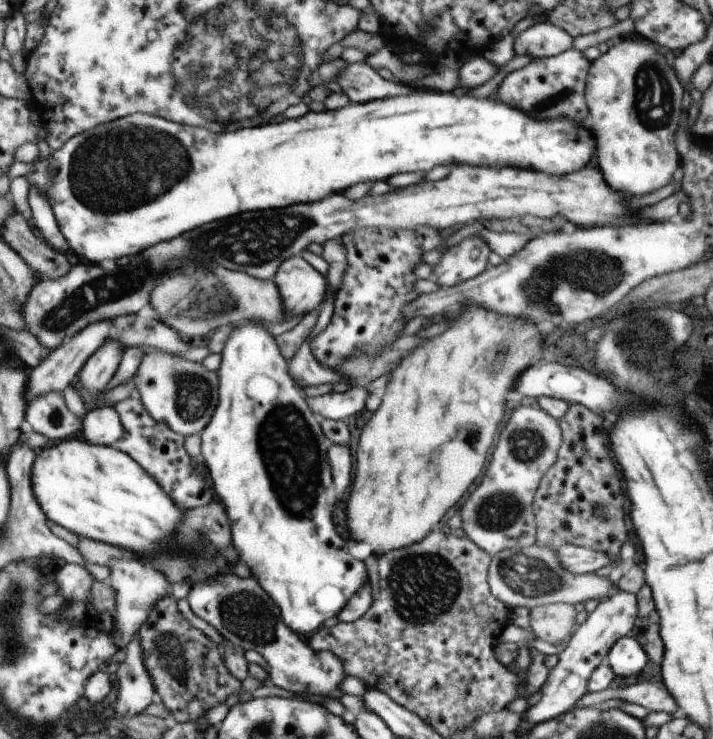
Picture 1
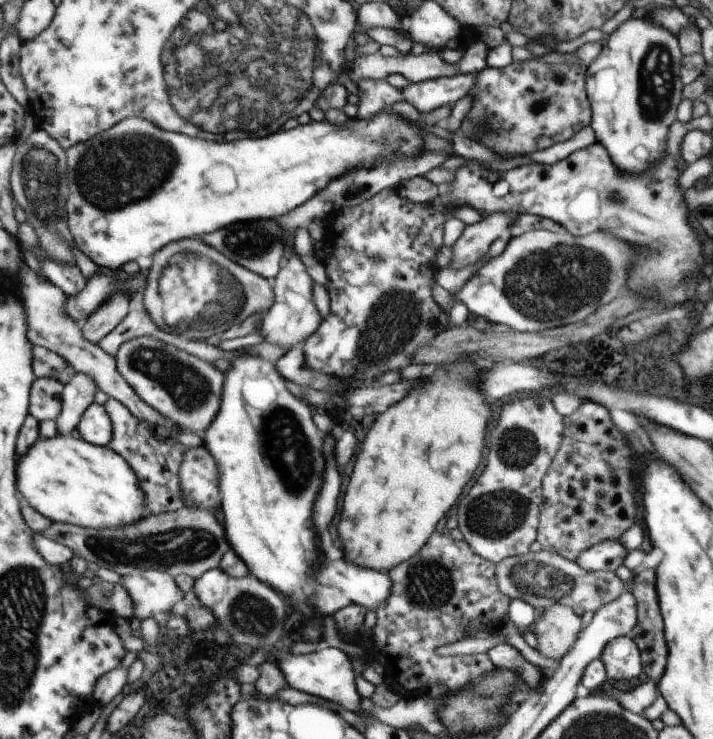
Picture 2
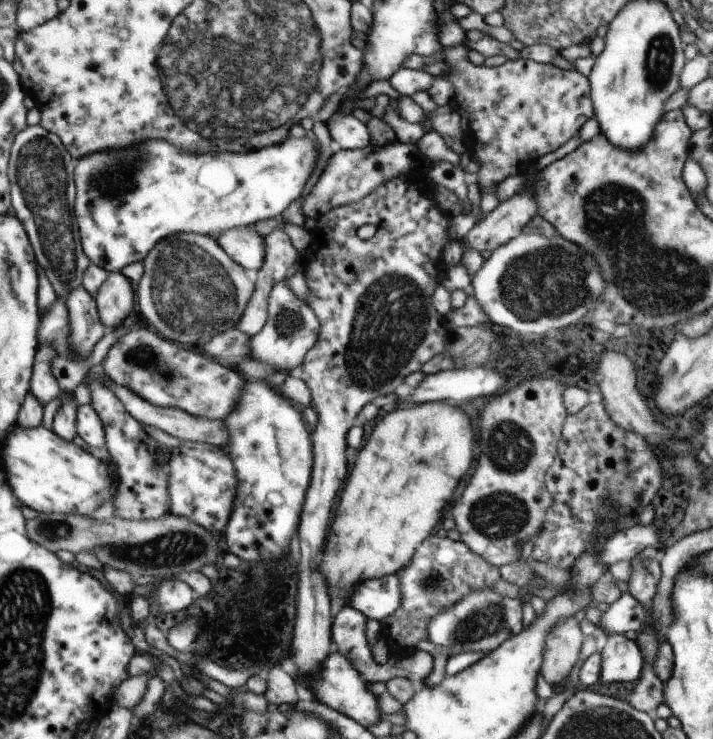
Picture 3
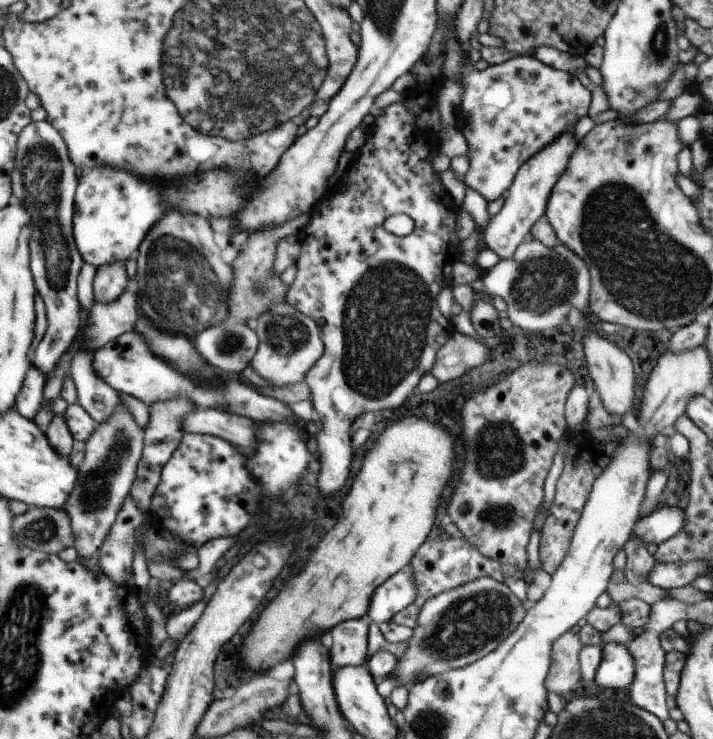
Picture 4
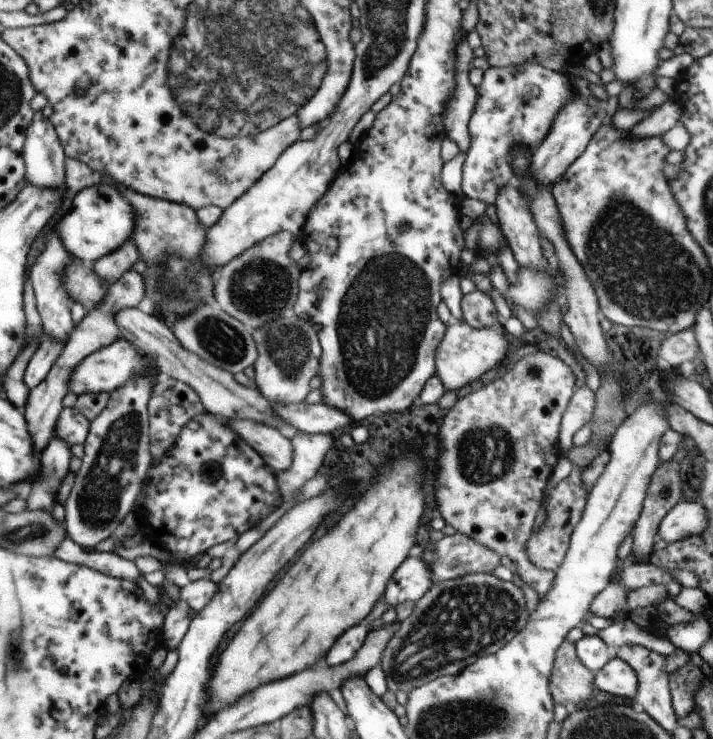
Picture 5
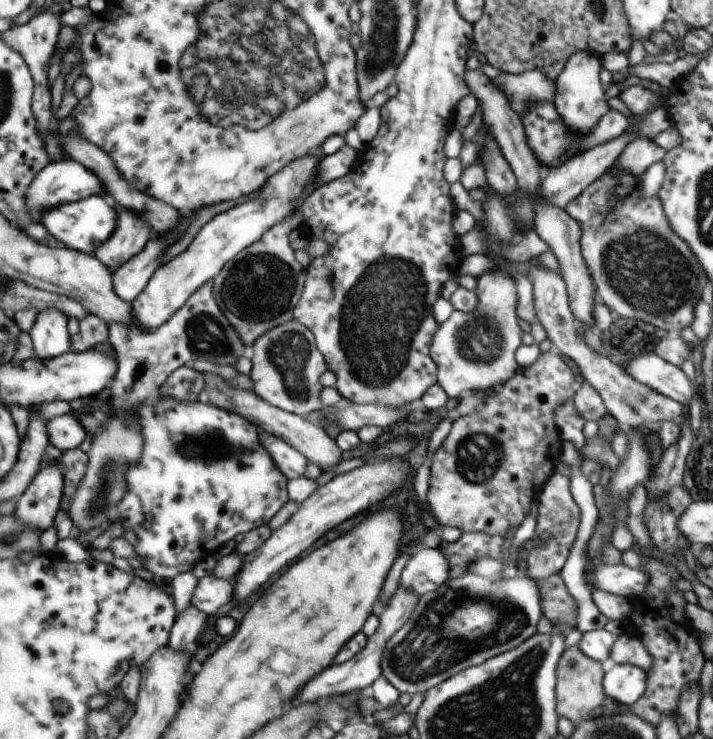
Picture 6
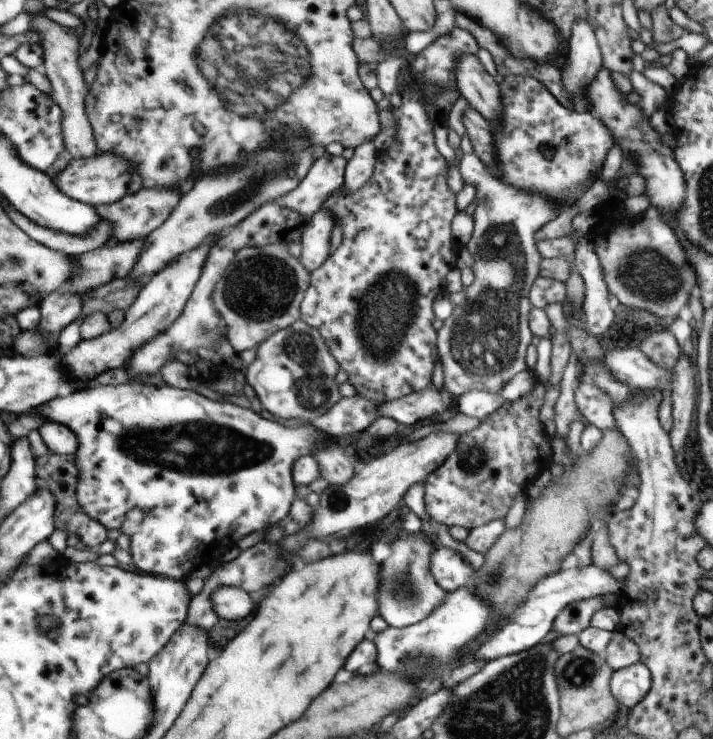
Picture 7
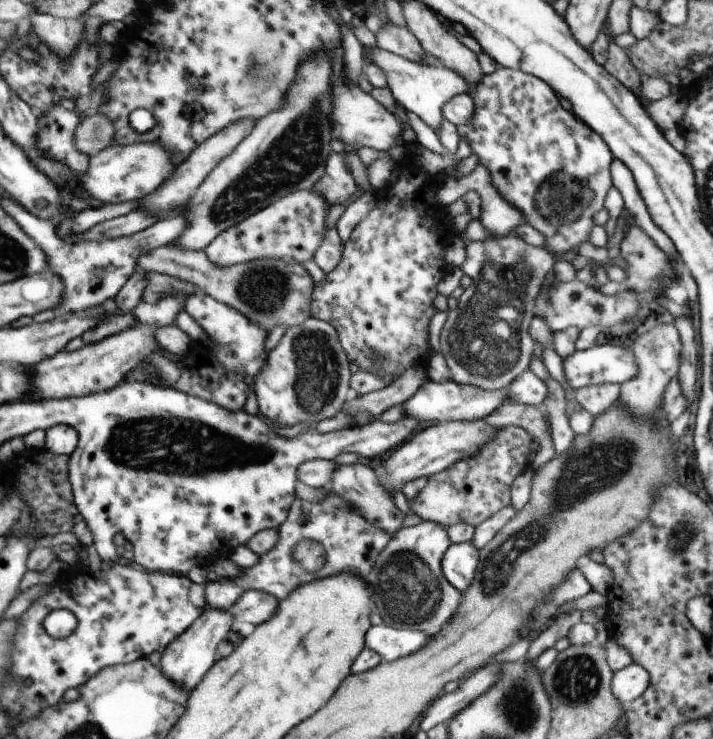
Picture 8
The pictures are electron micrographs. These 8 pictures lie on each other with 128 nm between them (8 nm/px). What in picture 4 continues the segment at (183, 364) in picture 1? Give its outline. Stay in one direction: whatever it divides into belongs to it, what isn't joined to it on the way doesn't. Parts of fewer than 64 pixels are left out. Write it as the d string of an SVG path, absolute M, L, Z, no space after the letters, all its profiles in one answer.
M135 331L123 334L97 349L94 354L94 370L99 374L99 378L111 384L117 392L139 399L145 405L167 402L171 398L191 398L199 409L211 408L227 414L240 415L252 422L293 422L295 425L305 425L291 412L295 407L285 406L273 398L258 394L257 390L239 382L236 376L229 376L229 380L225 380L224 374L215 376L205 371L181 371L179 367L171 367L157 359L148 346L148 340Z

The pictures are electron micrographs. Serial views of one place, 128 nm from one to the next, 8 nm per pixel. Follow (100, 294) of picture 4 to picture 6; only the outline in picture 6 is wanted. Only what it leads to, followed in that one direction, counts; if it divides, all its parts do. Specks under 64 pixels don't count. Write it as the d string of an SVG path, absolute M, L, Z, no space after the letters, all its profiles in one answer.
M113 196L107 198L113 202L113 206L117 206L117 210L121 210L121 230L117 230L117 234L113 234L113 238L109 238L109 242L105 242L105 246L101 246L95 256L99 256L101 262L105 262L105 266L109 266L114 273L145 248L145 240L151 238L151 228L137 212L117 204Z

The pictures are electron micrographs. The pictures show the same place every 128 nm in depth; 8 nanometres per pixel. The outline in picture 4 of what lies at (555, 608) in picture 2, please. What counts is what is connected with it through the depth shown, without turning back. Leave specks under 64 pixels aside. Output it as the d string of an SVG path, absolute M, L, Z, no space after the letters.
M571 630L556 640L557 646L553 646L553 670L548 670L549 682L545 682L545 686L549 686L549 692L563 699L565 694L577 688L581 680L580 664L577 664L581 642Z

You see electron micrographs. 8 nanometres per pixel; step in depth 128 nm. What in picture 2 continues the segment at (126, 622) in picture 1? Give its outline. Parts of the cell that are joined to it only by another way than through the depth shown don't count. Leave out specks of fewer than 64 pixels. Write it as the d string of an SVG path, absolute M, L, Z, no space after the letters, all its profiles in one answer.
M155 569L122 576L121 584L133 600L134 616L141 620L178 610L185 594L175 585L172 576Z

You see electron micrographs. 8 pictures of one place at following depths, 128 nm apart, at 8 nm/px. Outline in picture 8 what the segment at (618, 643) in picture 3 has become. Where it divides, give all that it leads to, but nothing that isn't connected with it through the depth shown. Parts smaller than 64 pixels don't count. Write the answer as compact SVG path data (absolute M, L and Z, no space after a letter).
M629 664L617 670L612 678L612 694L626 705L636 701L650 685L651 678L640 664Z

